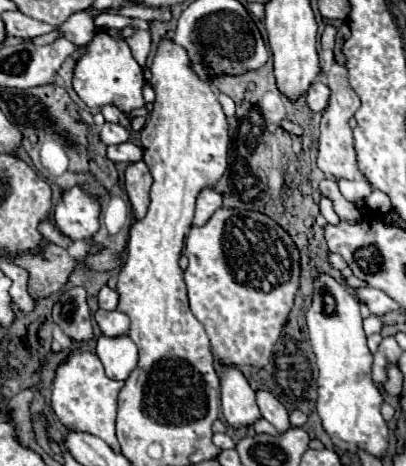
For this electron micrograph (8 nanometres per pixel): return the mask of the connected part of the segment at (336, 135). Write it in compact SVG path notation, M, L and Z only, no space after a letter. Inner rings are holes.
M334 62L330 72L328 72L328 88L330 88L330 104L322 112L322 122L320 122L320 140L318 140L318 158L316 164L318 168L328 176L328 178L356 178L358 172L358 162L354 156L354 138L352 138L352 128L350 128L350 118L354 118L356 110L360 108L360 100L356 92L350 88L348 76L346 76L346 66Z

